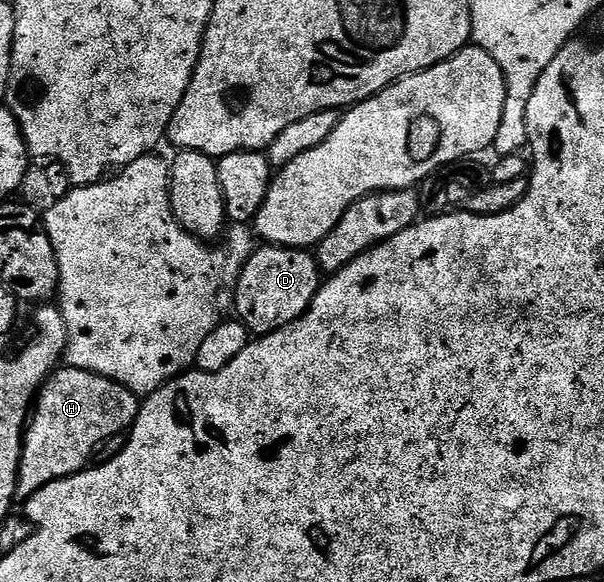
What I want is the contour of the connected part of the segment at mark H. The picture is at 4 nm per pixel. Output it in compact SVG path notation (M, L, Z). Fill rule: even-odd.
M67 365L53 371L44 380L44 385L34 400L34 410L31 412L24 433L24 452L20 458L20 480L16 486L17 500L26 501L38 489L85 470L108 438L116 434L125 434L131 428L136 422L136 416L140 413L140 405L141 400L134 392L123 387L121 383L114 382L113 379Z

